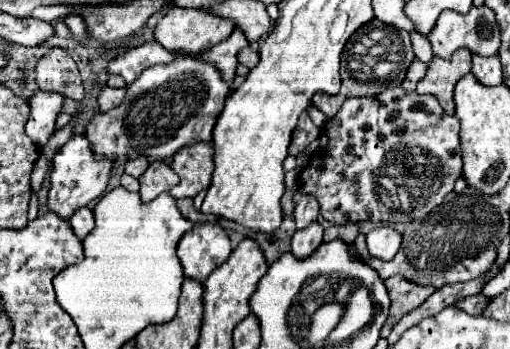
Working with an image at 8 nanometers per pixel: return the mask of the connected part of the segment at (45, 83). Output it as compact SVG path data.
M51 47L35 67L35 83L43 91L57 91L63 97L83 99L81 73L71 55L61 47Z

